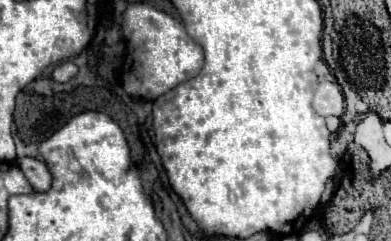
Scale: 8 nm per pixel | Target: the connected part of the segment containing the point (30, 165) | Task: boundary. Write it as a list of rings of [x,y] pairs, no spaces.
[[[18,158],[16,164],[20,166],[20,170],[24,172],[24,176],[28,178],[28,182],[36,192],[48,192],[52,188],[52,174],[42,160]]]

